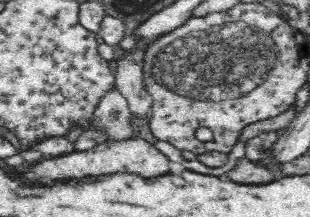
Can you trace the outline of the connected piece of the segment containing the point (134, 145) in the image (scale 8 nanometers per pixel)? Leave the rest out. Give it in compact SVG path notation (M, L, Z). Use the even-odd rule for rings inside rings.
M129 137L128 140L107 140L94 148L83 151L74 151L72 153L62 155L62 158L54 157L54 160L44 160L40 164L30 166L28 170L24 170L22 174L28 180L44 180L44 184L50 184L52 180L58 178L82 178L82 176L96 176L96 174L110 174L110 172L140 172L142 176L158 176L170 170L170 159L163 152L160 152L154 145L142 138Z

